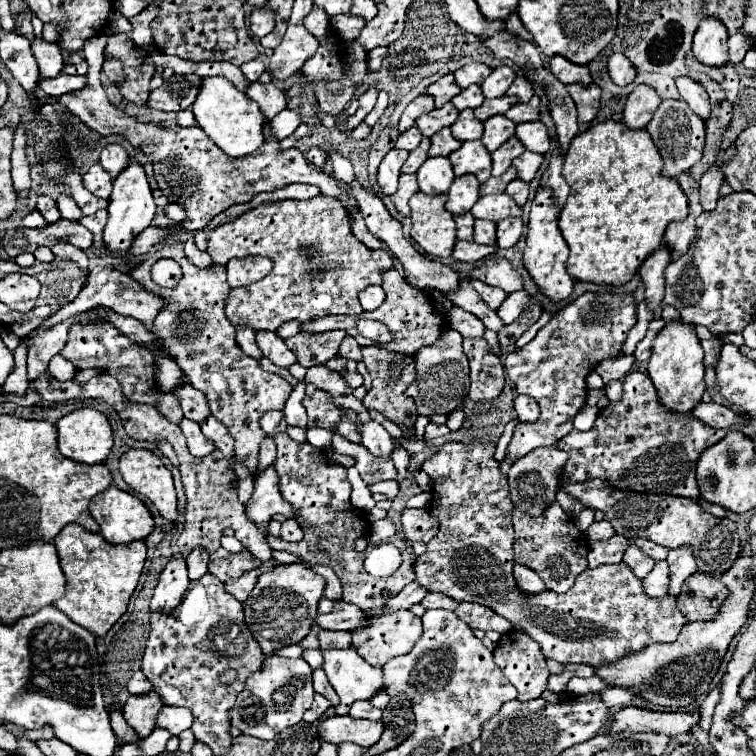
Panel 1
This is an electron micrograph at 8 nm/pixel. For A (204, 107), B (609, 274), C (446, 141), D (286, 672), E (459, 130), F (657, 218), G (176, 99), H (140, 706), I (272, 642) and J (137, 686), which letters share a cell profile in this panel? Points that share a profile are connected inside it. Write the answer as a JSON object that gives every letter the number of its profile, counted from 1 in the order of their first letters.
{"A":1,"B":2,"C":3,"D":4,"E":5,"F":2,"G":6,"H":7,"I":8,"J":9}

